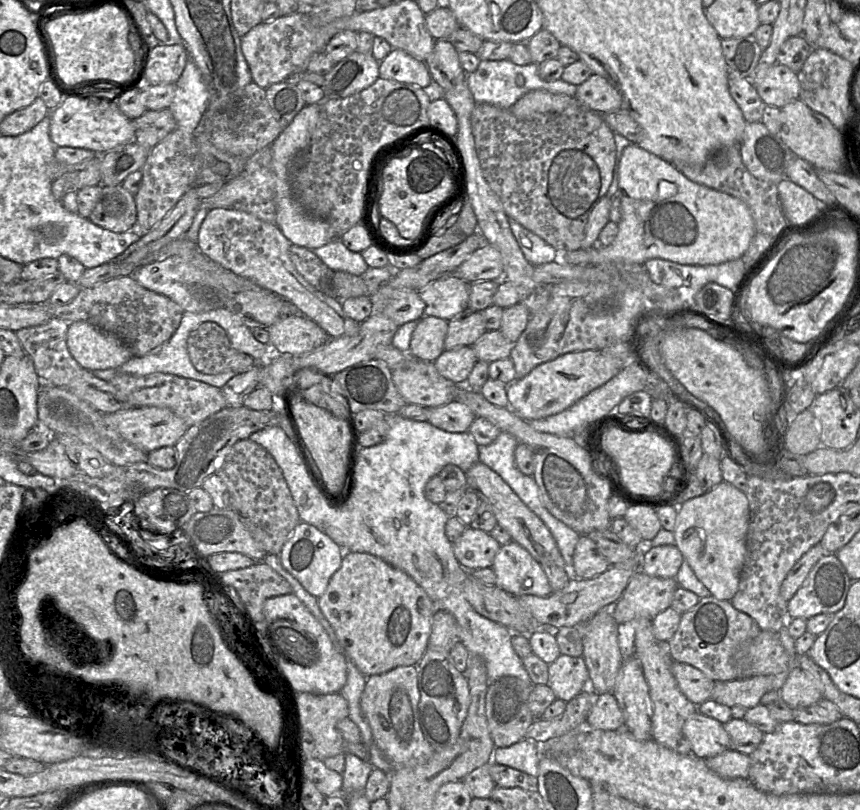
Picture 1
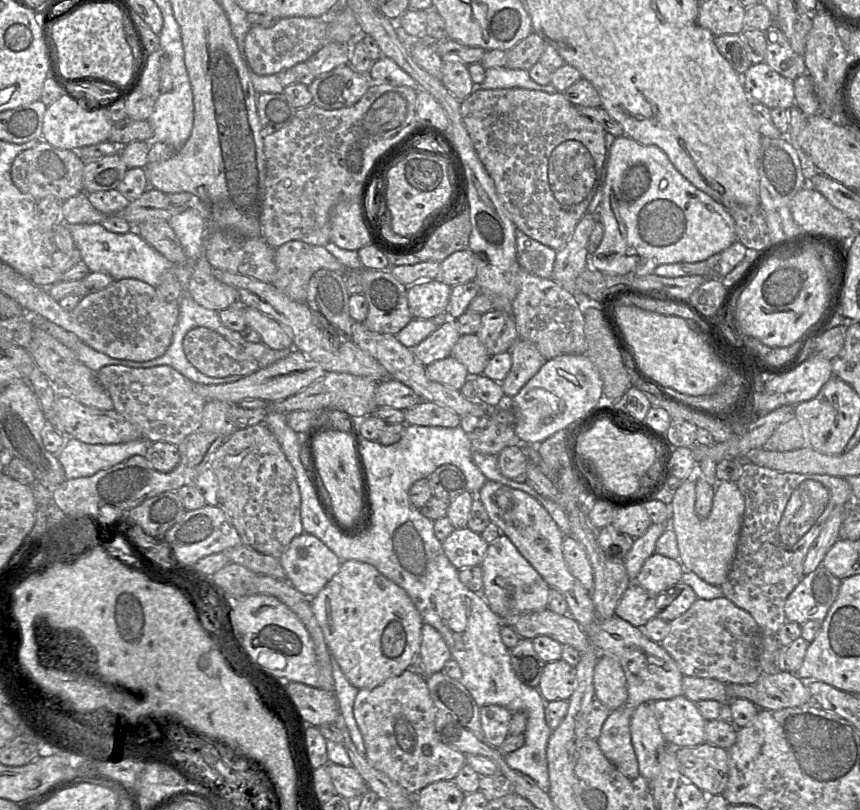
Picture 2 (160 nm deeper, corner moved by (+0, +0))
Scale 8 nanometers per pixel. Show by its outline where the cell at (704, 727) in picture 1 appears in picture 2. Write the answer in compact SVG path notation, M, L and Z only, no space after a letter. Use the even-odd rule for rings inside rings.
M684 695L656 700L650 705L668 745L677 748L706 742L707 720Z

